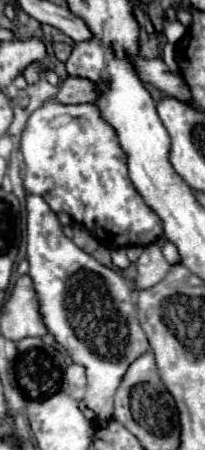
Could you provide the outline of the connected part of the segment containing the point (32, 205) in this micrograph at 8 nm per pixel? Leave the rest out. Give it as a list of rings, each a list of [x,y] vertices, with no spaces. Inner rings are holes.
[[[28,195],[28,263],[30,263],[28,275],[34,281],[42,323],[46,325],[48,333],[54,335],[56,343],[60,343],[70,353],[72,361],[86,369],[86,377],[88,377],[88,387],[86,387],[88,391],[84,397],[86,407],[96,413],[96,419],[112,419],[114,393],[122,383],[126,369],[142,353],[150,349],[146,333],[142,331],[136,317],[136,309],[130,301],[130,293],[132,293],[130,283],[116,271],[100,265],[92,255],[84,253],[80,247],[76,247],[72,239],[64,237],[56,213],[38,195]]]

